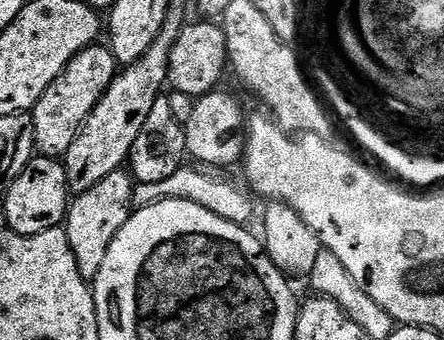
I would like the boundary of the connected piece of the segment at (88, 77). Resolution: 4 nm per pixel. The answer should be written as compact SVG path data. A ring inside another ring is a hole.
M95 42L90 47L80 50L80 54L76 54L72 62L68 62L56 82L52 82L48 90L44 90L40 102L36 102L32 113L35 149L44 156L65 157L68 146L76 142L80 126L88 118L88 114L92 114L96 102L104 98L108 86L119 71L119 62L105 43Z

